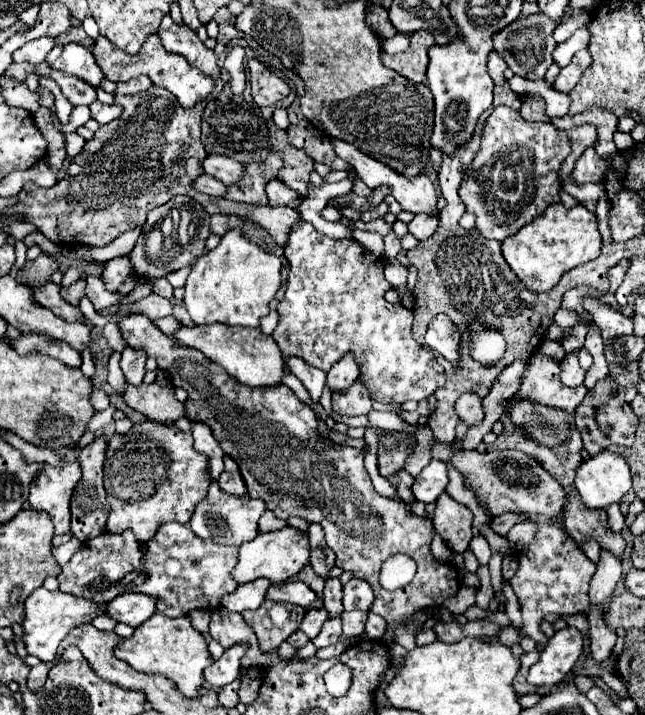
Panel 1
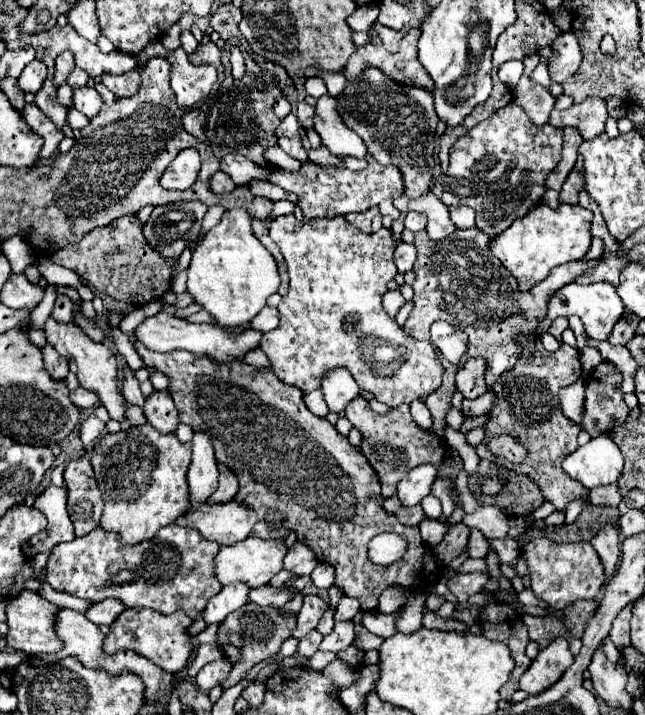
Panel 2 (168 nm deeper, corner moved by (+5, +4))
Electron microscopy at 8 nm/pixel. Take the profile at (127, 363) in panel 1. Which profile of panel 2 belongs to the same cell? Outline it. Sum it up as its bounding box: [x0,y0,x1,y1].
[121,366,145,406]

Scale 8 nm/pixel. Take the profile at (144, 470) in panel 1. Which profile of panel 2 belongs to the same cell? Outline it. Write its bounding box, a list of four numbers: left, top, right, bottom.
[91,424,191,546]

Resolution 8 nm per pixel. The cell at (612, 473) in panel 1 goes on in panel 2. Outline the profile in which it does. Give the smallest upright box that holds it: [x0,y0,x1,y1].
[563,436,623,490]

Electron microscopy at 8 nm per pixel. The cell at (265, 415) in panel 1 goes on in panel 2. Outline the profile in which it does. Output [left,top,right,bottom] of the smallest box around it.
[133,340,443,612]

